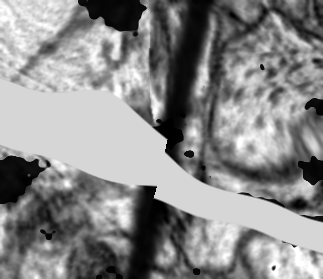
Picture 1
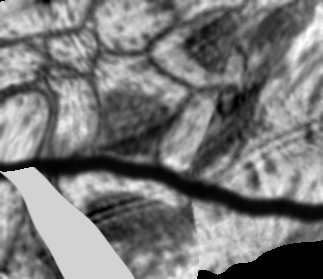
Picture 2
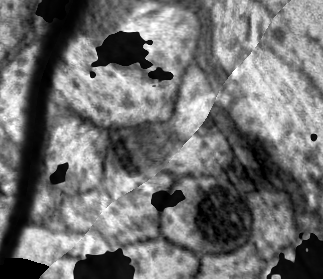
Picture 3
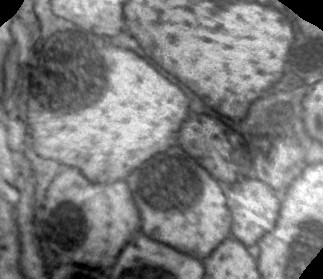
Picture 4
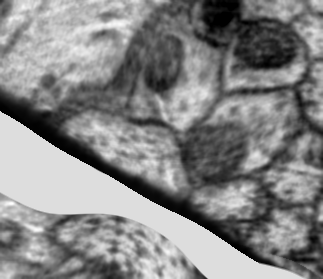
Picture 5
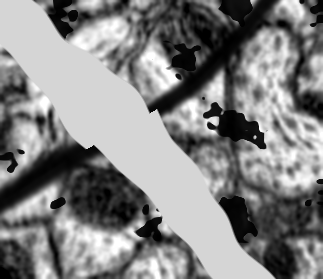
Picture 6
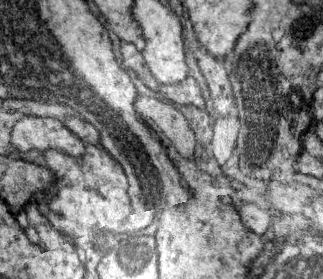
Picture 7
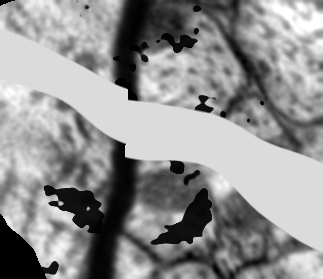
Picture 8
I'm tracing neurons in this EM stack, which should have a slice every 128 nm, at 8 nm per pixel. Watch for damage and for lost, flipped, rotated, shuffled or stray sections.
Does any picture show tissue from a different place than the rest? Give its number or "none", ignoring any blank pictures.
7

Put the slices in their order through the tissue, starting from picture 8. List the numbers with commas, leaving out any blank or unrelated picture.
8, 1, 3, 2, 5, 4, 6

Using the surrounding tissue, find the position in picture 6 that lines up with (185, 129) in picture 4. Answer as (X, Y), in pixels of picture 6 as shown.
(206, 146)

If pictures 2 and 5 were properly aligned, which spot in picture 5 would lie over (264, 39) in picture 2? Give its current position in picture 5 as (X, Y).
(212, 20)

